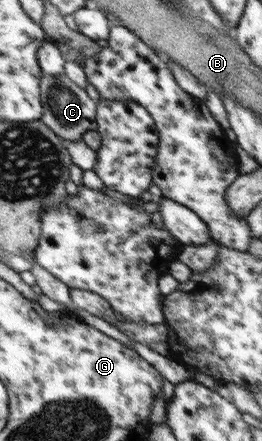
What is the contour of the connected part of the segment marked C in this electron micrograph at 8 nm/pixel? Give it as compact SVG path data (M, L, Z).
M64 73L55 76L42 74L40 102L43 106L43 115L40 115L40 120L61 139L79 141L86 131L96 129L97 102L89 97L85 88L73 83Z

